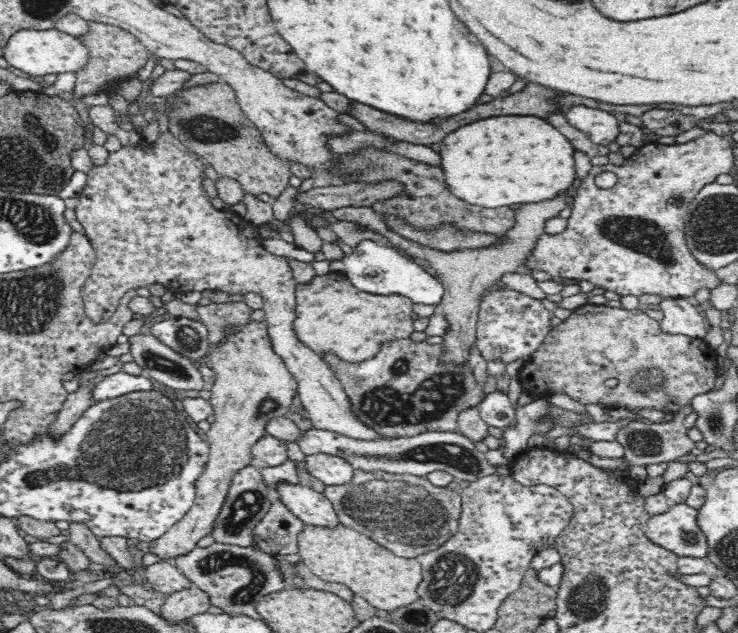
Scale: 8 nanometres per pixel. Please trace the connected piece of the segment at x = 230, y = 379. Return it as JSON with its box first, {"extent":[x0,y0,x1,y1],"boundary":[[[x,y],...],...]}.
{"extent":[149,320,297,561],"boundary":[[[250,320],[245,325],[225,327],[226,334],[222,344],[210,350],[206,361],[212,365],[211,369],[216,373],[216,381],[211,388],[209,403],[214,409],[214,422],[205,432],[209,444],[209,459],[204,465],[202,474],[195,482],[195,501],[190,510],[178,520],[172,528],[166,530],[160,538],[156,538],[149,544],[152,554],[162,561],[171,561],[172,558],[184,556],[194,550],[199,540],[211,534],[214,530],[214,522],[220,514],[226,500],[233,476],[241,469],[253,463],[252,449],[254,444],[266,436],[266,422],[278,416],[284,416],[289,412],[292,400],[297,393],[297,383],[294,376],[288,371],[284,361],[274,352],[270,337],[268,336],[265,321],[257,322]]]}

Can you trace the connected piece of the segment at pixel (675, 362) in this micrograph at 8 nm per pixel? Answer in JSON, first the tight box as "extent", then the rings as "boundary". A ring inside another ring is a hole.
{"extent":[517,303,719,413],"boundary":[[[586,303],[571,312],[571,315],[562,323],[557,324],[548,333],[544,342],[533,352],[529,360],[525,360],[522,368],[517,374],[517,378],[521,383],[521,387],[525,392],[535,395],[535,400],[544,399],[548,394],[565,394],[570,398],[581,402],[582,404],[599,404],[606,409],[610,408],[654,408],[660,412],[677,413],[684,408],[690,406],[692,398],[700,394],[711,394],[716,386],[716,378],[719,376],[719,365],[717,363],[717,352],[711,346],[708,346],[702,338],[690,338],[683,334],[668,334],[661,329],[660,323],[654,318],[650,318],[644,313],[643,307],[636,310],[624,310],[622,307],[609,307],[608,305],[594,305]],[[614,378],[618,380],[616,387],[610,388],[606,386],[606,380]]]}

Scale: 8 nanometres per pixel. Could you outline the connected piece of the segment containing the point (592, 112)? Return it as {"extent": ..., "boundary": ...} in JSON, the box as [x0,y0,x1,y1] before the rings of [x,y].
{"extent":[564,105,620,147],"boundary":[[[582,105],[570,107],[564,114],[572,127],[584,132],[596,145],[607,147],[620,134],[618,120],[608,112]]]}

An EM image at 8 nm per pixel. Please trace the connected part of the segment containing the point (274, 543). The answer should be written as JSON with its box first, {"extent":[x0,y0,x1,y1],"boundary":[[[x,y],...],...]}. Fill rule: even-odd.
{"extent":[252,499,305,558],"boundary":[[[282,499],[271,503],[268,512],[252,529],[254,547],[277,558],[298,553],[297,536],[305,522],[290,512]]]}

